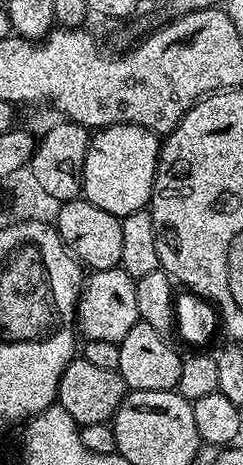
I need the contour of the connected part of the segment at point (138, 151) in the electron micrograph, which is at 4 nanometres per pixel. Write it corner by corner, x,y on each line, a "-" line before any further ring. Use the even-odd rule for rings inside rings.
122,124
121,126
106,126
97,129
91,135
84,161
83,197
87,198
90,204
98,204
98,208
103,208
104,211
110,212
121,220
130,212
145,209
152,201
152,186
156,182
161,149
161,139
152,131
141,126

